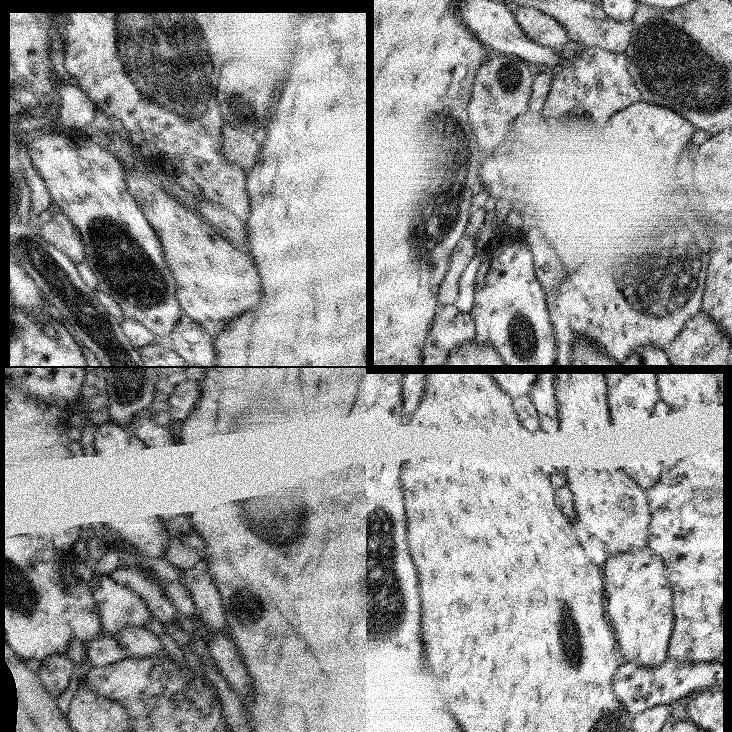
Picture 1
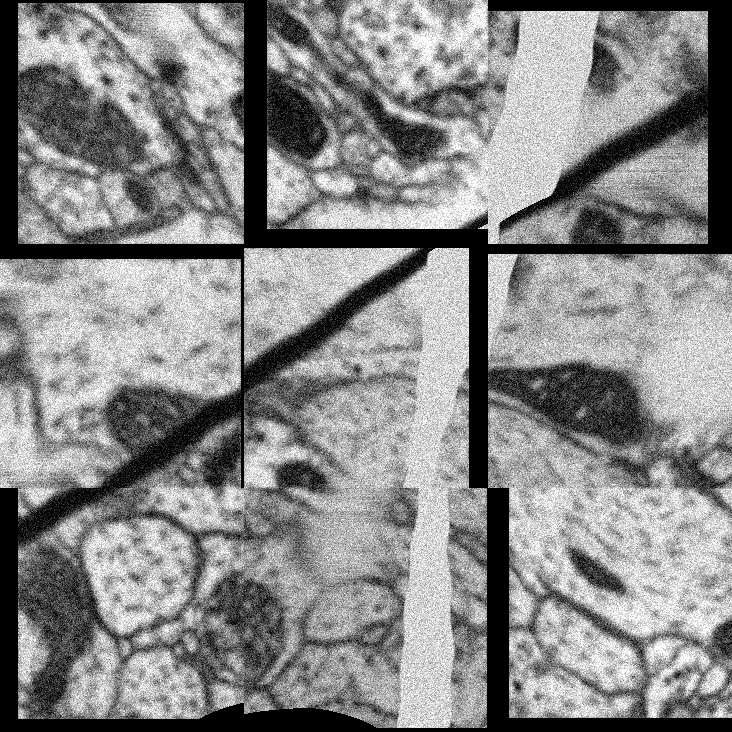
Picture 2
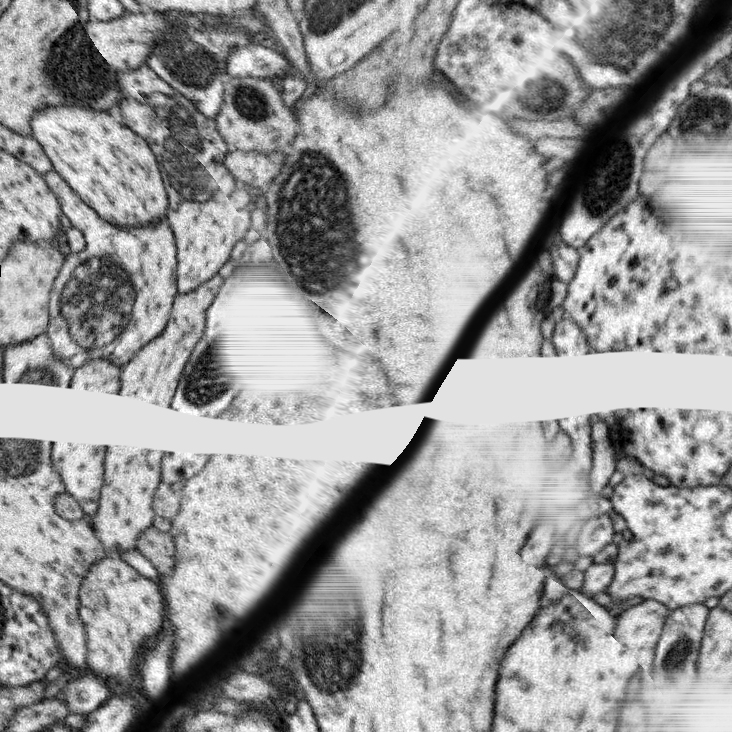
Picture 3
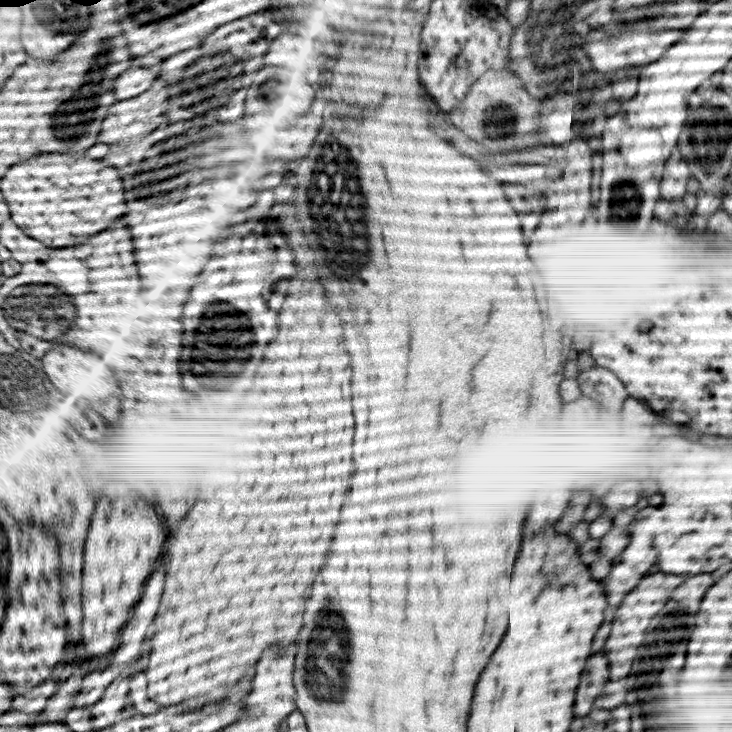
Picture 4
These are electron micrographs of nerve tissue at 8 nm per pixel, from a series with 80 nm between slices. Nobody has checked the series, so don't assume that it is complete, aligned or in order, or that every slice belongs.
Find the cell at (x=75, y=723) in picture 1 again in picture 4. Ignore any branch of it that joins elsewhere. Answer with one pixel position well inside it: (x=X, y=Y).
(x=638, y=610)

